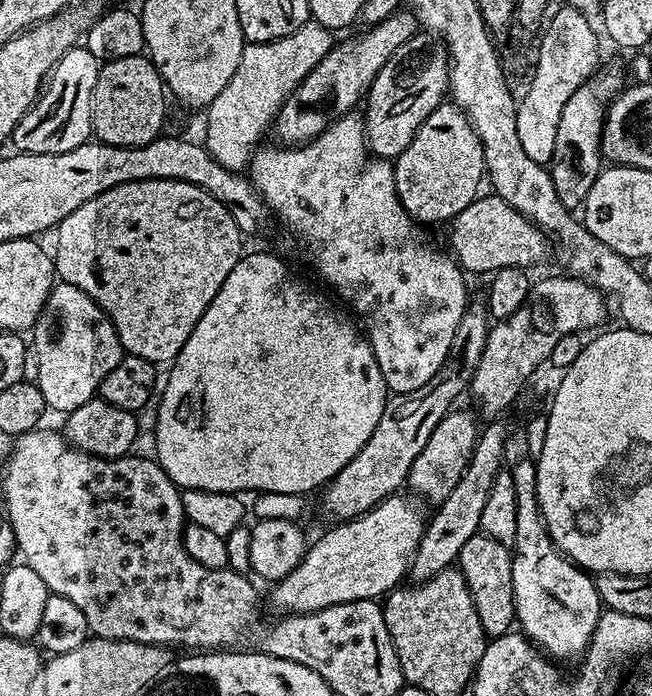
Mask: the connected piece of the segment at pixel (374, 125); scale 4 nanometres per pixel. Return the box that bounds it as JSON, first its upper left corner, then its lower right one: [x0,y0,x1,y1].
[362,35,450,157]

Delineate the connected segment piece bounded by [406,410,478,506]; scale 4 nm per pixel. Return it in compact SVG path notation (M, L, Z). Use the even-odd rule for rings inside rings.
M453 410L446 413L438 426L434 426L434 434L430 434L426 446L422 446L422 454L414 458L414 466L410 466L408 471L406 488L413 492L413 497L421 496L429 500L432 506L438 506L450 494L450 490L458 486L458 478L462 478L466 466L472 461L472 451L476 449L478 424L476 428L477 417L473 416L468 412Z

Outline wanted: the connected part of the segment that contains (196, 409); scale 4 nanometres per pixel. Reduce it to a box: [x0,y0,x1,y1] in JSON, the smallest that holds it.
[154,252,390,497]

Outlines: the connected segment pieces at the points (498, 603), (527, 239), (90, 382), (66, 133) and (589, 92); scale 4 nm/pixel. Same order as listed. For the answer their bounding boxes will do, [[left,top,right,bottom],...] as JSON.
[[458,534,516,638],[448,194,550,274],[30,282,126,414],[11,46,101,154],[549,68,625,209]]

